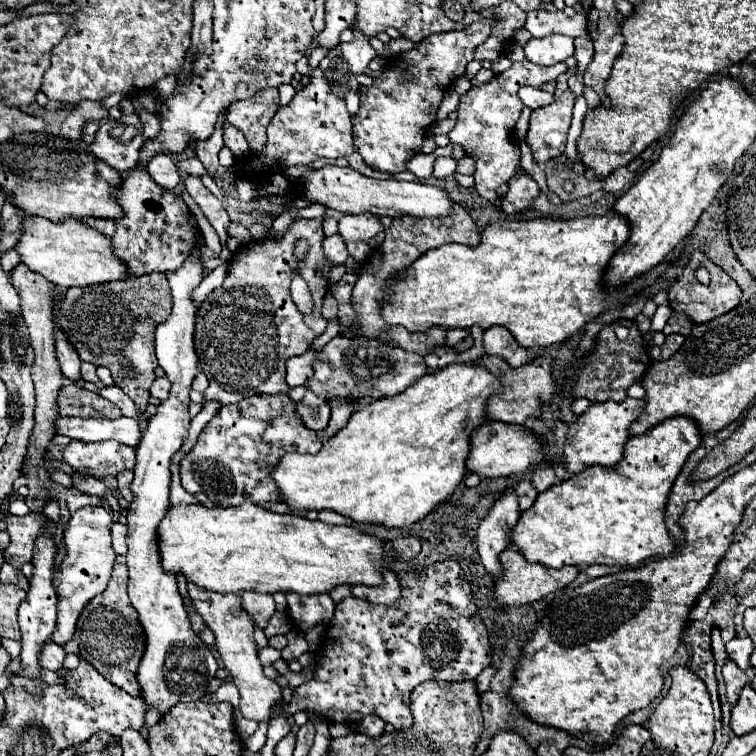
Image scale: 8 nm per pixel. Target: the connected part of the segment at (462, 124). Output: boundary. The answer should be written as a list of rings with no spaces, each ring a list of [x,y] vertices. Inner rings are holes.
[[[529,60],[513,62],[513,66],[501,74],[495,74],[491,82],[473,86],[465,96],[461,96],[461,102],[457,106],[457,122],[455,128],[447,134],[453,144],[463,146],[465,154],[475,158],[475,190],[481,198],[495,202],[497,200],[497,188],[503,182],[509,182],[519,166],[519,152],[511,144],[509,136],[515,128],[515,122],[521,112],[521,98],[517,96],[519,84],[545,84],[551,80],[557,80],[561,74],[565,74],[569,66],[565,62],[557,62],[553,66],[537,66]]]

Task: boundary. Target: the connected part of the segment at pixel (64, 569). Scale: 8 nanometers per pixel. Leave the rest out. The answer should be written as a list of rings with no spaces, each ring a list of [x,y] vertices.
[[[83,506],[69,520],[69,528],[65,532],[67,552],[63,556],[63,562],[55,568],[53,574],[53,586],[59,596],[59,618],[57,618],[57,630],[51,636],[51,640],[59,646],[63,646],[73,638],[75,622],[83,606],[93,596],[101,594],[107,588],[115,560],[115,552],[111,548],[111,532],[109,532],[111,522],[113,516],[103,506]]]

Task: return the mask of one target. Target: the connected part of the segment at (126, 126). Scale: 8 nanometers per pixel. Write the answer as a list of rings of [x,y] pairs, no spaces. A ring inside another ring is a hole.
[[[137,114],[121,116],[119,120],[107,118],[99,132],[95,134],[93,144],[89,150],[107,166],[115,168],[117,172],[125,174],[137,166],[139,150],[145,142],[143,138],[143,124]]]

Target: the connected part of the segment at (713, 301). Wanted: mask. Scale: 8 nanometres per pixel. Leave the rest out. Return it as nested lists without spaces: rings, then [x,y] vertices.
[[[695,250],[689,260],[691,260],[691,262],[705,264],[707,270],[709,270],[709,274],[711,274],[711,282],[709,282],[709,284],[701,284],[701,282],[693,276],[693,270],[695,270],[695,268],[691,268],[691,272],[689,272],[689,266],[693,266],[693,264],[687,262],[687,266],[685,266],[683,274],[677,278],[677,282],[668,287],[668,290],[670,290],[668,293],[672,310],[675,312],[683,312],[691,318],[691,322],[701,324],[701,322],[709,322],[711,318],[717,318],[717,316],[725,314],[727,310],[733,310],[733,308],[741,302],[741,288],[737,286],[737,282],[735,282],[731,276],[727,276],[719,266],[715,266],[703,252]]]

